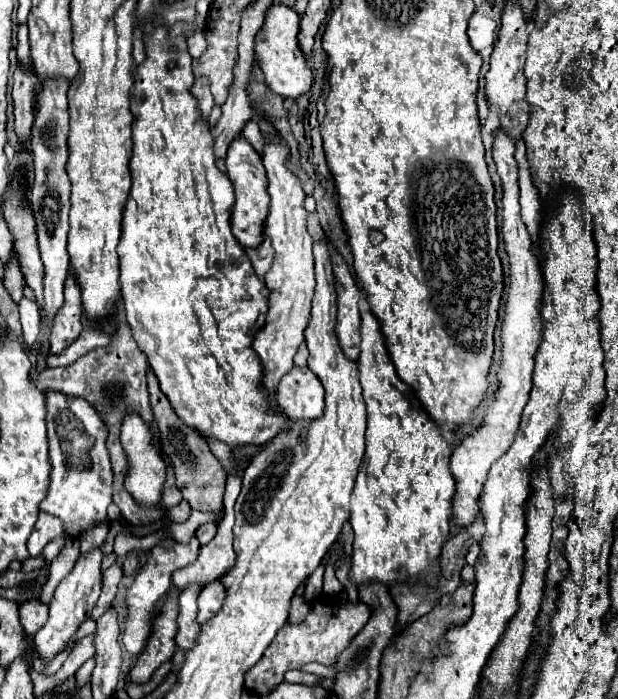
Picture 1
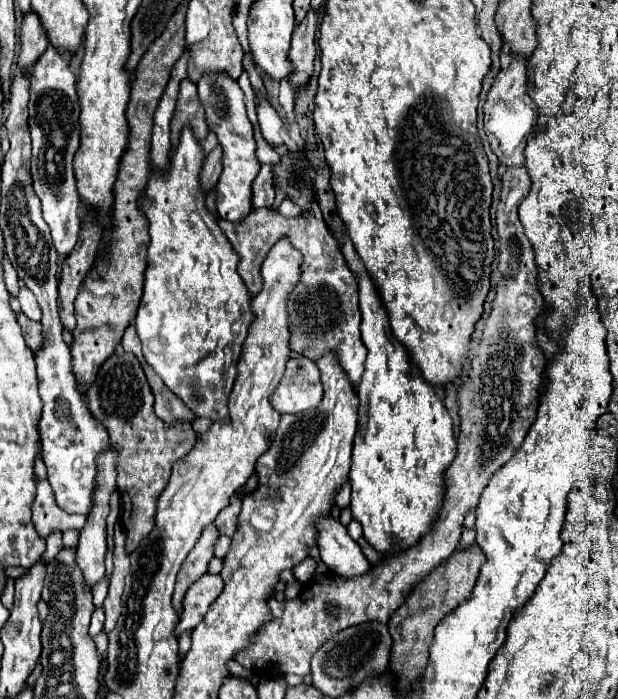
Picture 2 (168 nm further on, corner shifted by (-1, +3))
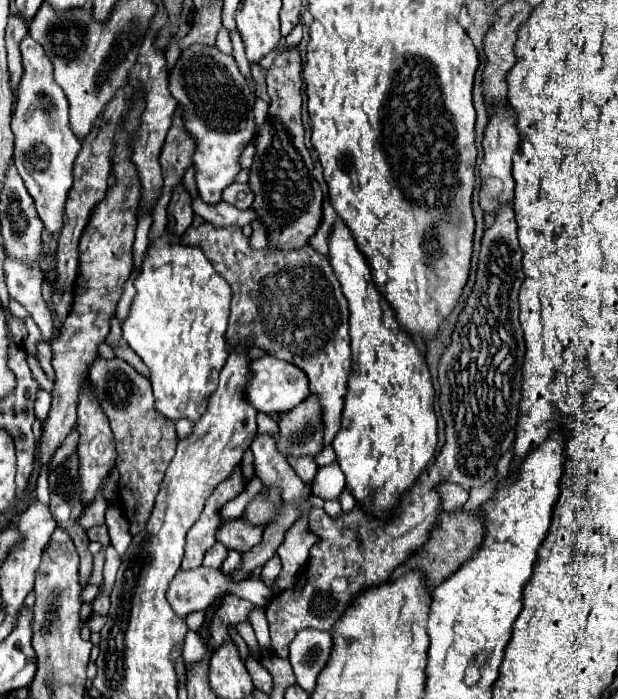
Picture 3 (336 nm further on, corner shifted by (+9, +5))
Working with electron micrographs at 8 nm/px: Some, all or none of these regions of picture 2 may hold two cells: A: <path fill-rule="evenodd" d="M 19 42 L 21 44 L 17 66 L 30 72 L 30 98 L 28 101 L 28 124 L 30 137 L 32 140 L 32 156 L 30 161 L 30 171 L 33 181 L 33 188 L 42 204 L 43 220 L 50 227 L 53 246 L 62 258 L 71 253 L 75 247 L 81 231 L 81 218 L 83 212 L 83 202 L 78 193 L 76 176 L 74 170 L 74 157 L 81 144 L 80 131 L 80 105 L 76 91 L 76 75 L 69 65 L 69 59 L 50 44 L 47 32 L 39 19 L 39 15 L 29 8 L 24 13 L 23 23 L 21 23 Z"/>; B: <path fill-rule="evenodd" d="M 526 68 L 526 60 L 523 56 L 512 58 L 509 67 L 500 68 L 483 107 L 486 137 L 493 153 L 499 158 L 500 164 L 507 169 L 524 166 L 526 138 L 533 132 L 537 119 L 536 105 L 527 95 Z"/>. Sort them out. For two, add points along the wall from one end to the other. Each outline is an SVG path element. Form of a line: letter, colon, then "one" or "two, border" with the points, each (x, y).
A: two, border (50, 44), (38, 58), (29, 71)
B: one

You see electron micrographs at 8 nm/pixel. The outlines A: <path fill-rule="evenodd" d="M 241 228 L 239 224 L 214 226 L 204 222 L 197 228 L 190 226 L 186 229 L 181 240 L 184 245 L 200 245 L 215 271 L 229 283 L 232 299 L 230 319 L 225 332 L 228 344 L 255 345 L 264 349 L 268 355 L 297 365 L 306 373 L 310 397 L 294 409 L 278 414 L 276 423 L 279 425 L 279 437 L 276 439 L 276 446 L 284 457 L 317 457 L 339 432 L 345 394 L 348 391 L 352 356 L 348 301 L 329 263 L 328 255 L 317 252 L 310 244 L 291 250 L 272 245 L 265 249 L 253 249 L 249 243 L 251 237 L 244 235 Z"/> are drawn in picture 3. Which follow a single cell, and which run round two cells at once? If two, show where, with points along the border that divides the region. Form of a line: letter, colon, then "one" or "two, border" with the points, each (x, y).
A: two, border (311, 394), (315, 393), (319, 398), (322, 409), (323, 441), (325, 444)

